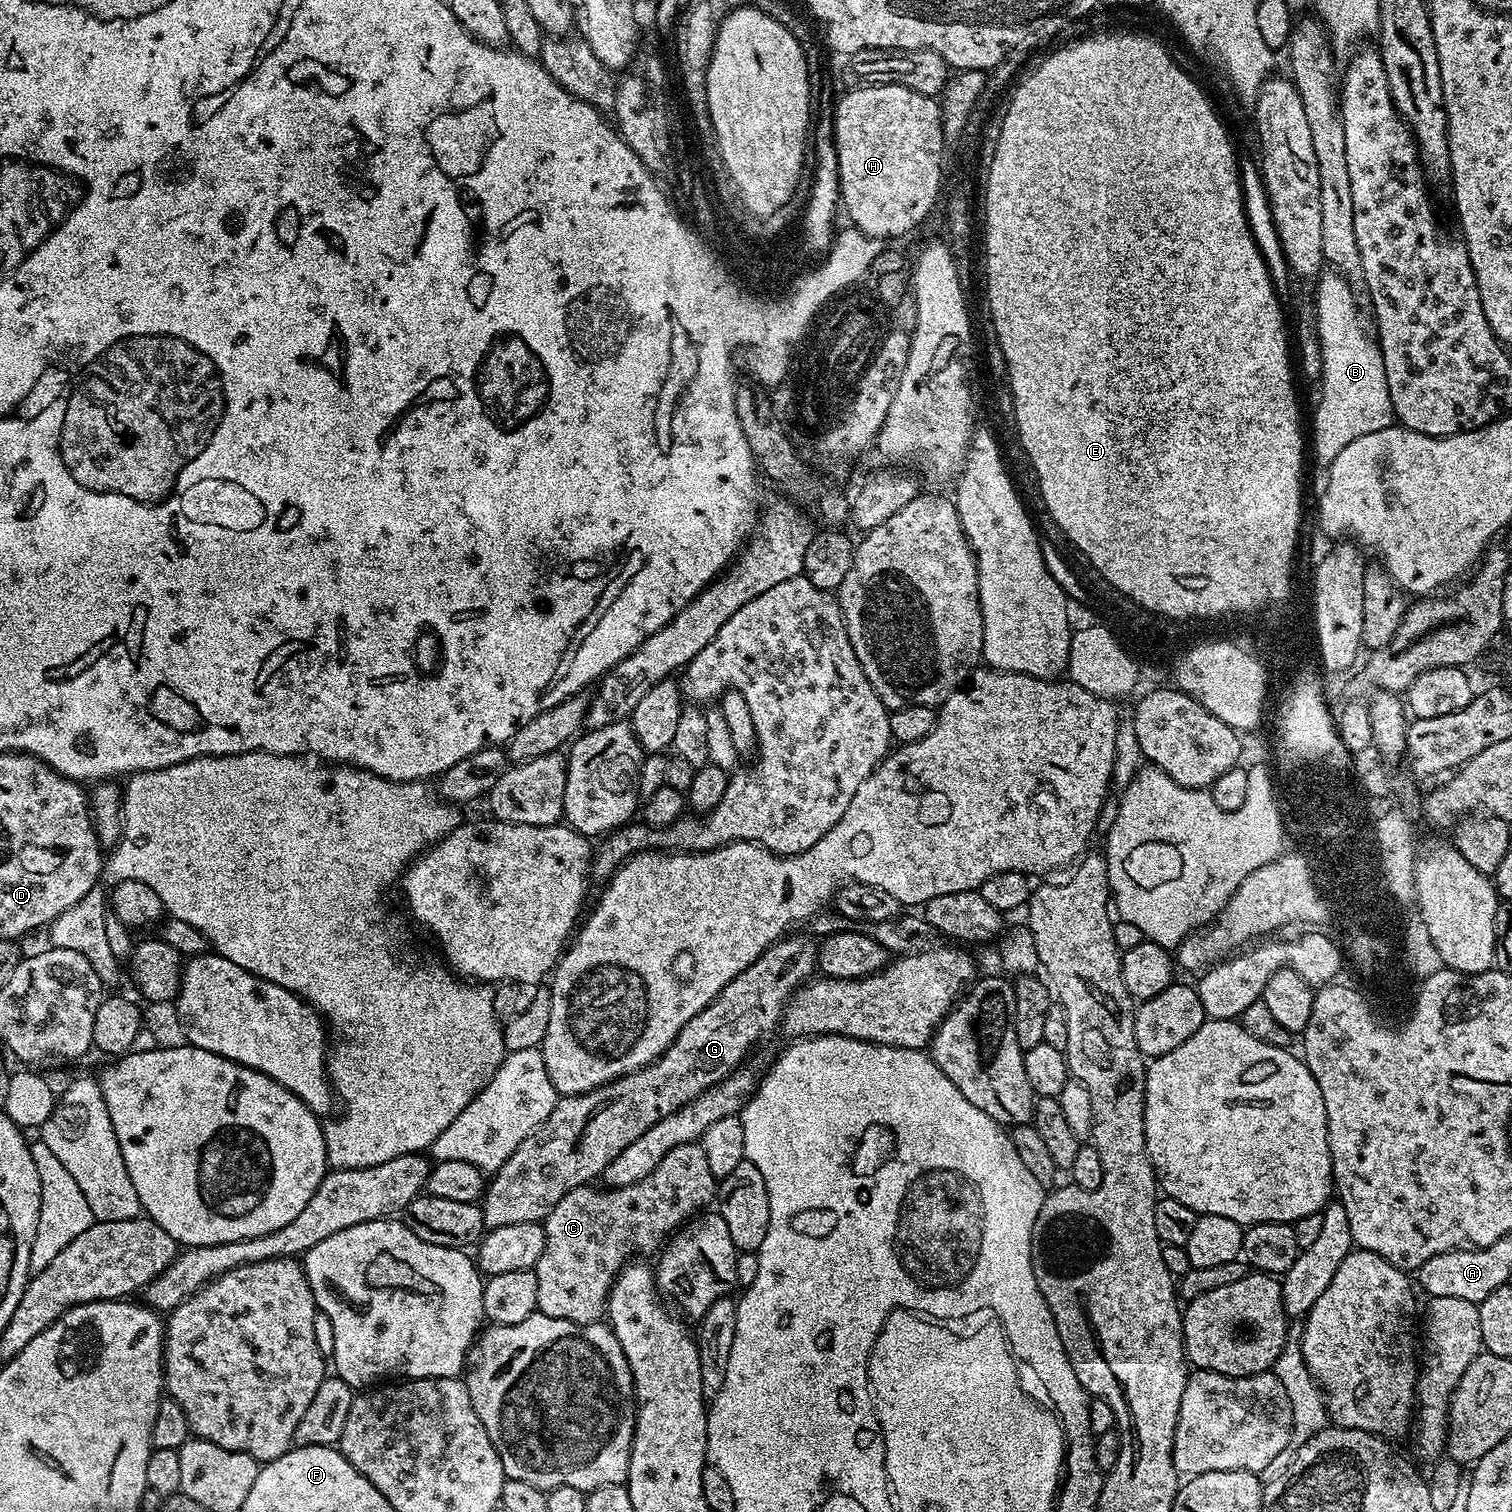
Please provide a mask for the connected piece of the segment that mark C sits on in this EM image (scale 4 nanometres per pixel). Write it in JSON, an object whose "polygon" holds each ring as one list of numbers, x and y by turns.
{"polygon":[[693,1142,679,1144,676,1148,670,1149,666,1158,658,1162,653,1172,630,1186,596,1187,584,1184,580,1188,570,1190,564,1195,562,1202,558,1202,558,1206,552,1208,551,1214,544,1217,542,1223,546,1234,546,1246,534,1269,538,1278,537,1309,547,1316,577,1320,579,1324,599,1321,605,1315,612,1284,625,1264,635,1257,632,1256,635,1252,655,1253,681,1225,703,1213,711,1205,708,1203,711,1200,713,1203,717,1199,718,1177,706,1162,703,1143]]}

